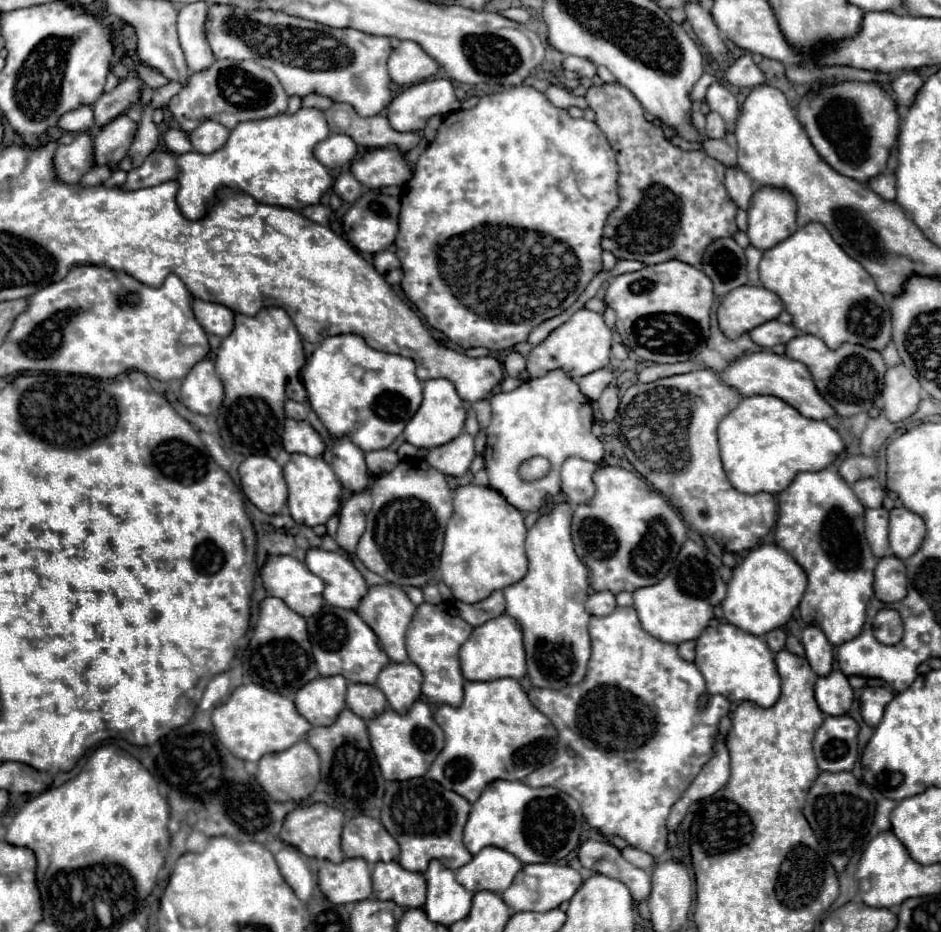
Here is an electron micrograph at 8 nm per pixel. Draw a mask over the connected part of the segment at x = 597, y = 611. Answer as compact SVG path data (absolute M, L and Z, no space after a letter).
M603 591L603 593L591 593L587 603L585 603L587 611L595 617L603 617L603 615L609 615L611 611L615 611L617 603L615 603L615 595L609 593L609 591Z

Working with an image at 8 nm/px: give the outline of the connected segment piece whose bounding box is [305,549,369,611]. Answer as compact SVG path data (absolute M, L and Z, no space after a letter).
M309 549L305 563L311 573L325 581L323 597L327 603L353 611L359 607L359 599L369 585L347 557L335 551Z

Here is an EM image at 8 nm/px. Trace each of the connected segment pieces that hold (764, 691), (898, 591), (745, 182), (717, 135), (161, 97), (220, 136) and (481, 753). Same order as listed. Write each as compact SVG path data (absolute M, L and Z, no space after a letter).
M723 623L717 627L707 627L697 639L695 665L707 681L707 693L723 695L729 701L751 701L759 707L771 707L779 699L781 679L775 671L775 657L769 645L751 633L741 631L735 625Z
M883 557L875 569L875 597L883 603L897 603L907 595L907 571L905 563L895 557Z
M727 169L725 171L725 187L727 193L731 195L733 203L739 209L747 209L747 203L751 203L751 179L741 171L741 169Z
M713 111L707 115L705 133L707 133L707 137L711 137L711 139L725 139L725 135L727 135L727 129L725 129L723 119L721 119L717 113L713 113Z
M171 81L169 85L165 85L165 87L161 87L161 89L157 89L157 91L153 93L151 107L153 107L153 109L161 109L161 107L165 107L165 105L171 101L171 97L177 95L179 91L181 91L181 85L175 83L175 81Z
M203 121L191 135L191 145L197 153L215 153L219 147L223 147L223 143L227 143L227 135L229 131L215 121Z
M515 679L465 682L461 707L439 705L435 723L443 727L445 747L431 765L431 779L475 803L483 787L495 779L523 781L555 755L557 731L539 713Z

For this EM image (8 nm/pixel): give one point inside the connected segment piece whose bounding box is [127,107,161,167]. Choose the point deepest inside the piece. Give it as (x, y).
(146, 140)

